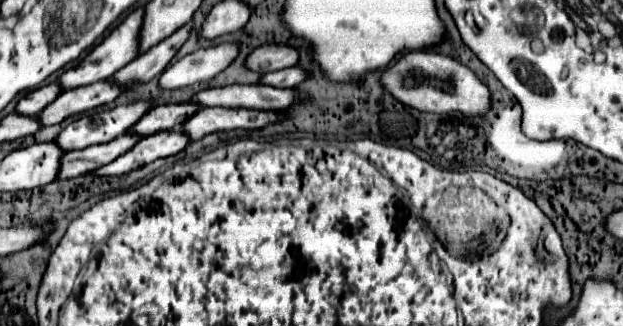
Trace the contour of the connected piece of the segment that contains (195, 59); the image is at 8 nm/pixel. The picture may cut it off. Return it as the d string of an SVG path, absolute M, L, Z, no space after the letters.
M221 43L207 49L197 49L169 65L159 77L159 89L181 89L203 83L221 73L237 57L235 43Z

